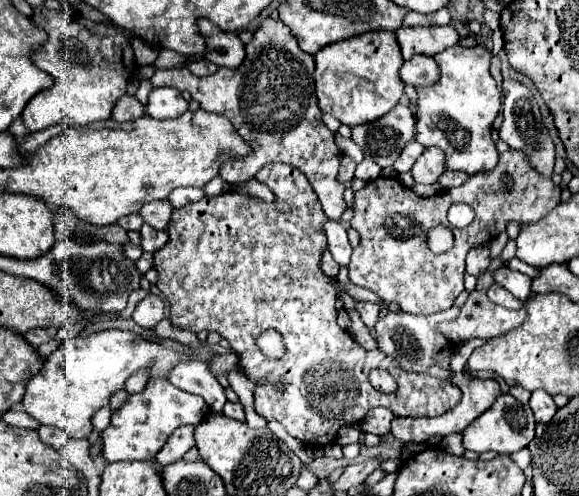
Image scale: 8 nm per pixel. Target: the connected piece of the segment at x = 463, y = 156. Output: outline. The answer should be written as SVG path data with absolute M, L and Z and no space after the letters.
M453 46L433 56L439 64L441 78L435 86L429 88L417 88L419 100L417 100L417 142L421 142L425 148L439 148L445 154L445 170L459 170L467 174L475 174L479 170L493 170L497 166L499 154L495 150L495 144L491 140L491 126L493 120L501 108L501 90L497 90L497 84L493 76L489 74L489 62L491 52L483 46L473 48L461 48Z

